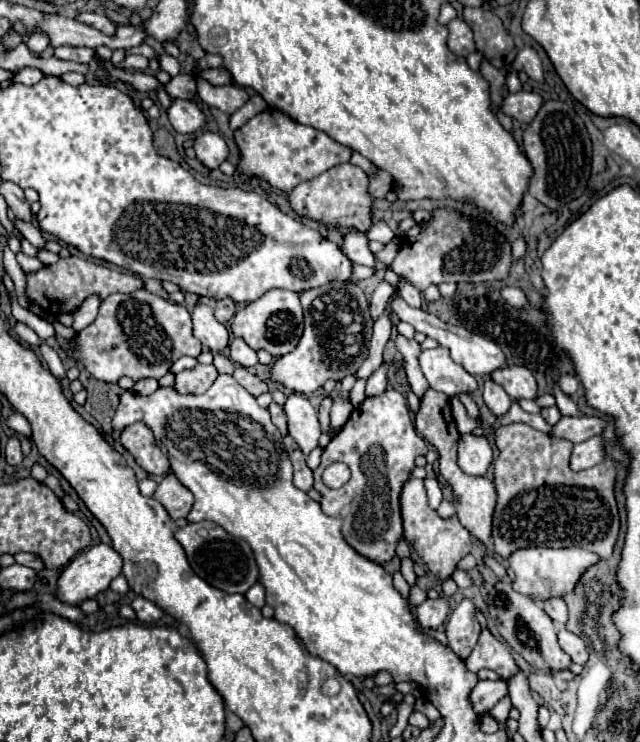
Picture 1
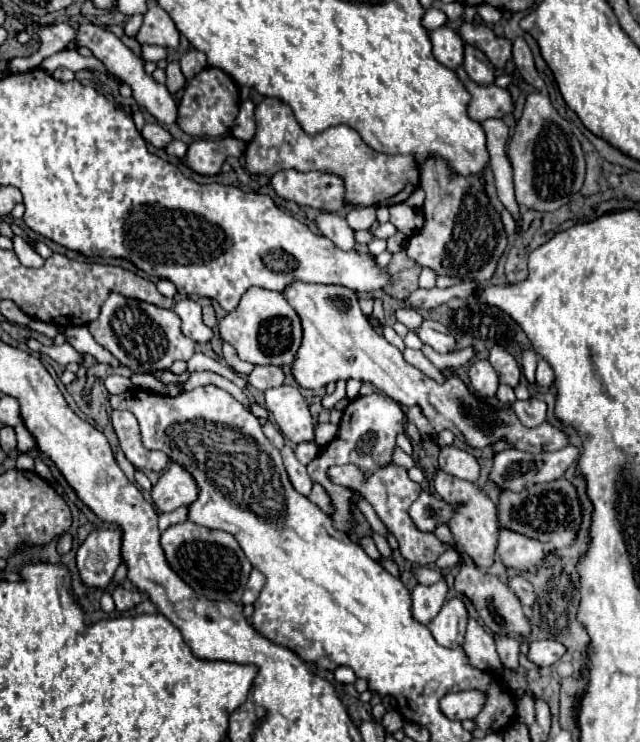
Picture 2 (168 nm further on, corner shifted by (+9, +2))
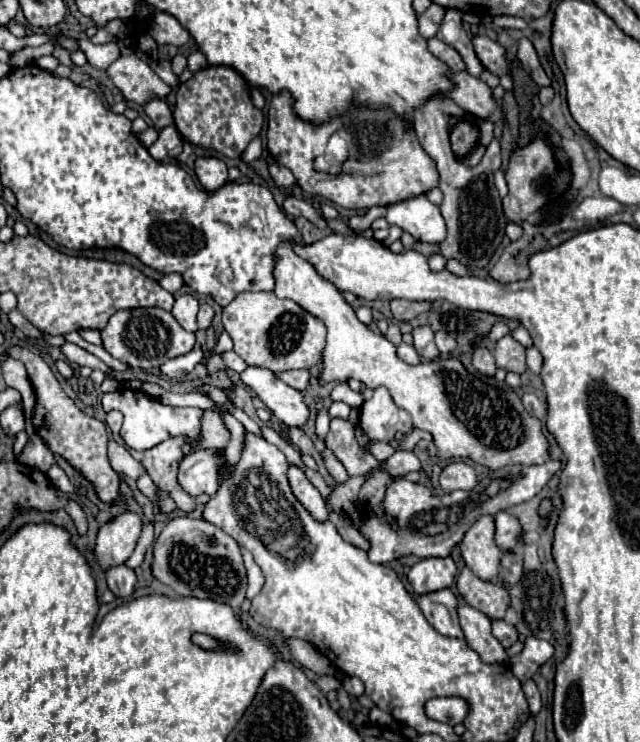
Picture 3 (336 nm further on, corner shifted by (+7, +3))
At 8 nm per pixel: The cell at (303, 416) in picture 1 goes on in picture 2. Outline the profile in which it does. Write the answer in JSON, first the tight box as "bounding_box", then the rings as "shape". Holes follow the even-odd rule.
{"bounding_box":[265,385,315,445],"shape":[[[287,385],[267,389],[265,401],[285,437],[289,437],[295,445],[303,441],[313,441],[315,423],[299,389]]]}

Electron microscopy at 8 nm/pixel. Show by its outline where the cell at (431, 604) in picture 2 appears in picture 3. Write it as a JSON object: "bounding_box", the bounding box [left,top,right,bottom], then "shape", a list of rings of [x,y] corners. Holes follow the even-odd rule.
{"bounding_box":[407,556,457,594],"shape":[[[451,556],[437,558],[437,560],[429,558],[413,564],[407,574],[407,580],[413,586],[415,594],[427,594],[433,590],[451,588],[455,582],[455,574],[457,574],[457,568]]]}

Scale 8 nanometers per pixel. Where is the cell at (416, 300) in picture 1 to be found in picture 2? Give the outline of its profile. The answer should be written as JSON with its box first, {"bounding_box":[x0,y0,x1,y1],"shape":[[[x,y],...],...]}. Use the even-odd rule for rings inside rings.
{"bounding_box":[395,307,423,331],"shape":[[[399,307],[399,309],[395,311],[395,317],[397,317],[397,321],[401,321],[403,325],[407,325],[409,331],[415,331],[415,329],[421,325],[421,321],[423,321],[423,317],[419,315],[419,311],[415,311],[413,307]]]}

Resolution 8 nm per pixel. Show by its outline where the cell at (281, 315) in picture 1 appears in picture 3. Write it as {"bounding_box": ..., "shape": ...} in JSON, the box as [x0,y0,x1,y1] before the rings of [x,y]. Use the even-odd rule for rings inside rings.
{"bounding_box":[223,292,325,374],"shape":[[[241,292],[223,308],[223,326],[233,338],[233,350],[251,366],[267,366],[275,374],[293,368],[313,368],[325,348],[325,324],[305,312],[293,300],[281,300],[275,292]]]}

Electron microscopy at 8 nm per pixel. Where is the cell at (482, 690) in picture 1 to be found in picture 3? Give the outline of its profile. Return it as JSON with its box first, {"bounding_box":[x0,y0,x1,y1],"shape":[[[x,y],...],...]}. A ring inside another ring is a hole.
{"bounding_box":[425,698,469,726],"shape":[[[431,698],[425,704],[425,714],[431,720],[437,720],[449,726],[463,722],[467,712],[469,712],[469,706],[463,698]]]}

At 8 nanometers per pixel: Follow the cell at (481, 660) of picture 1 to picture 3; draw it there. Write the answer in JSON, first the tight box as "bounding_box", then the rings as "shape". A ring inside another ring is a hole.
{"bounding_box":[457,604,509,664],"shape":[[[459,604],[457,614],[459,614],[459,622],[461,622],[469,648],[475,650],[483,662],[503,664],[509,660],[505,654],[505,648],[491,634],[491,620],[483,612],[479,612],[467,604]]]}

